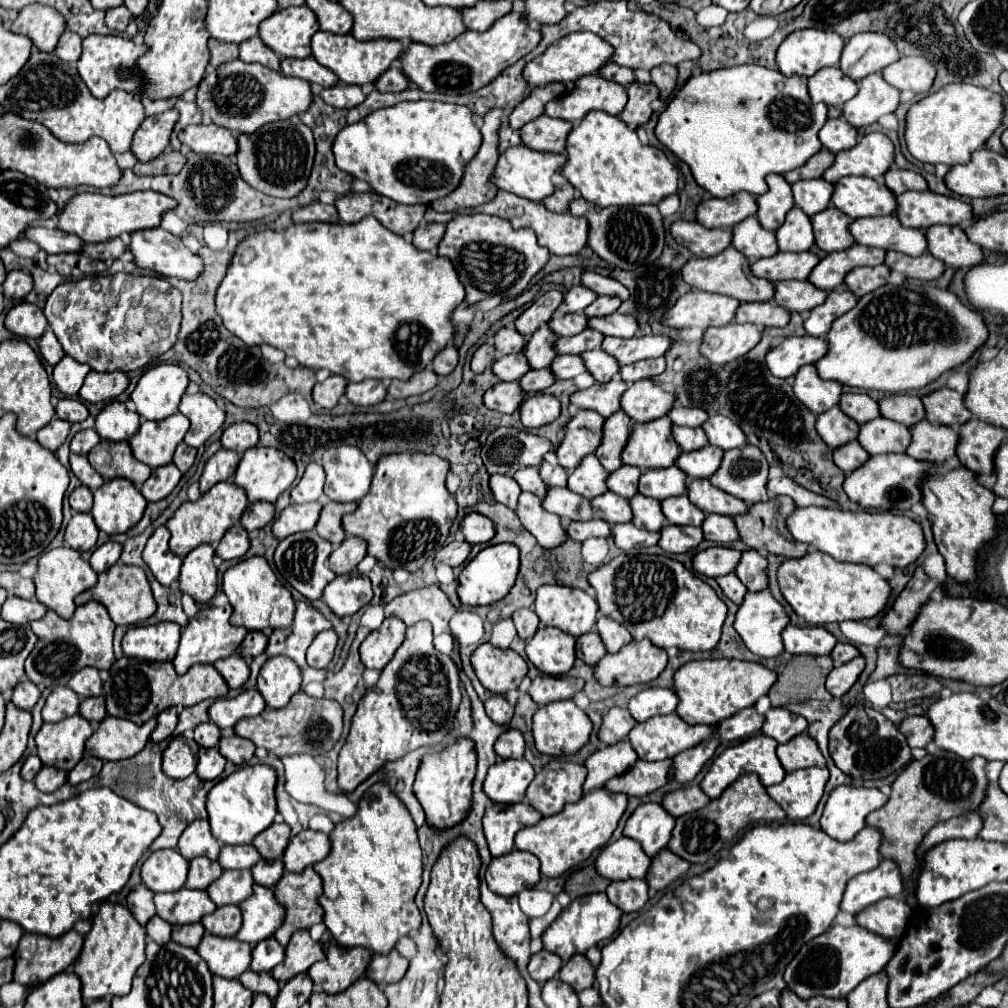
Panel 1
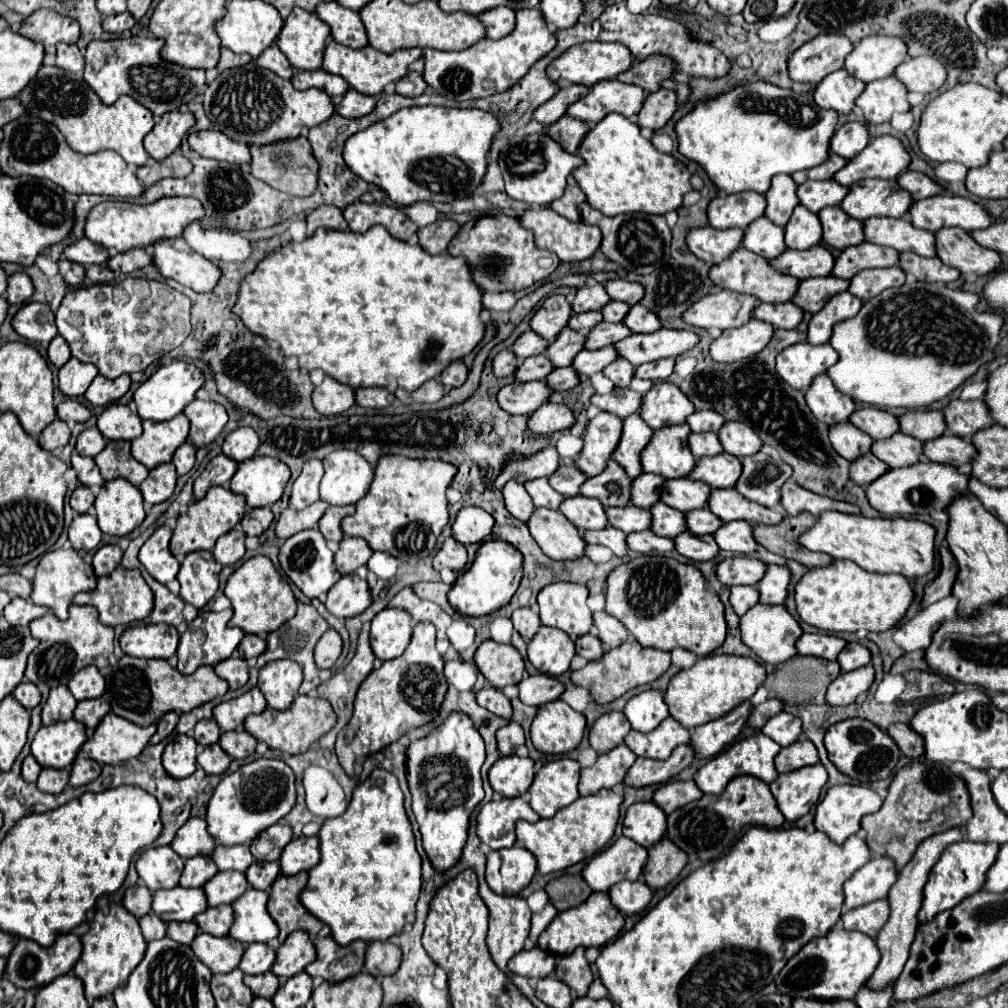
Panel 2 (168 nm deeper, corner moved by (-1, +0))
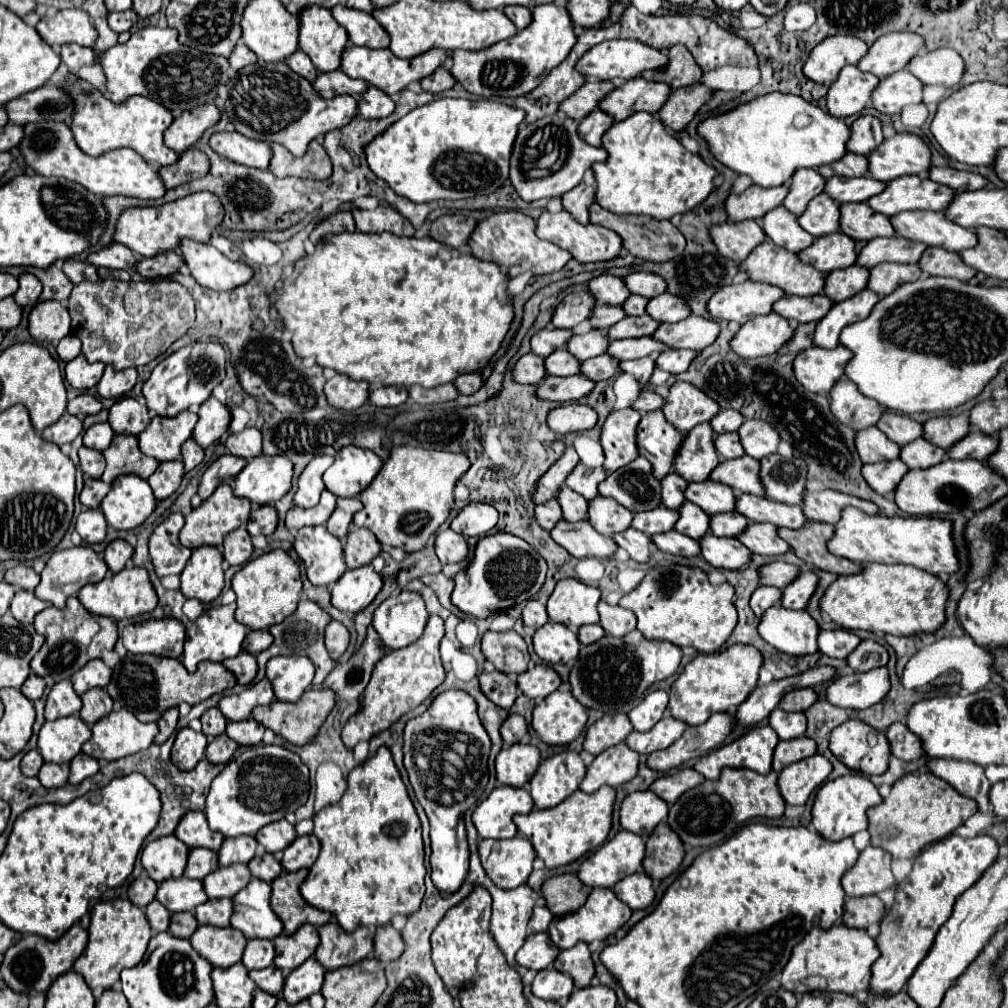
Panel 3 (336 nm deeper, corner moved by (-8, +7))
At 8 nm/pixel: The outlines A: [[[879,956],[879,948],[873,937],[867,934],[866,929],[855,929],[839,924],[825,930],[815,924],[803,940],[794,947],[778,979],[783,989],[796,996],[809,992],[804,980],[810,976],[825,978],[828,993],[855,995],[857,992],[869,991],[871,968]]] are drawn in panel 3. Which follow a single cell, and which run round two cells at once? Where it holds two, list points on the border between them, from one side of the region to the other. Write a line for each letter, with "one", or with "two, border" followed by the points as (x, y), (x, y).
A: one

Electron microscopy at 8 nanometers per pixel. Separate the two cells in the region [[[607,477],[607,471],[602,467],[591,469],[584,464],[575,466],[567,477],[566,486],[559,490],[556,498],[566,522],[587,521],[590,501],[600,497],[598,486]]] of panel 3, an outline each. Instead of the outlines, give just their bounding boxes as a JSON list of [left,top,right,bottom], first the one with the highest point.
[[566,464,607,501],[556,486,590,522]]

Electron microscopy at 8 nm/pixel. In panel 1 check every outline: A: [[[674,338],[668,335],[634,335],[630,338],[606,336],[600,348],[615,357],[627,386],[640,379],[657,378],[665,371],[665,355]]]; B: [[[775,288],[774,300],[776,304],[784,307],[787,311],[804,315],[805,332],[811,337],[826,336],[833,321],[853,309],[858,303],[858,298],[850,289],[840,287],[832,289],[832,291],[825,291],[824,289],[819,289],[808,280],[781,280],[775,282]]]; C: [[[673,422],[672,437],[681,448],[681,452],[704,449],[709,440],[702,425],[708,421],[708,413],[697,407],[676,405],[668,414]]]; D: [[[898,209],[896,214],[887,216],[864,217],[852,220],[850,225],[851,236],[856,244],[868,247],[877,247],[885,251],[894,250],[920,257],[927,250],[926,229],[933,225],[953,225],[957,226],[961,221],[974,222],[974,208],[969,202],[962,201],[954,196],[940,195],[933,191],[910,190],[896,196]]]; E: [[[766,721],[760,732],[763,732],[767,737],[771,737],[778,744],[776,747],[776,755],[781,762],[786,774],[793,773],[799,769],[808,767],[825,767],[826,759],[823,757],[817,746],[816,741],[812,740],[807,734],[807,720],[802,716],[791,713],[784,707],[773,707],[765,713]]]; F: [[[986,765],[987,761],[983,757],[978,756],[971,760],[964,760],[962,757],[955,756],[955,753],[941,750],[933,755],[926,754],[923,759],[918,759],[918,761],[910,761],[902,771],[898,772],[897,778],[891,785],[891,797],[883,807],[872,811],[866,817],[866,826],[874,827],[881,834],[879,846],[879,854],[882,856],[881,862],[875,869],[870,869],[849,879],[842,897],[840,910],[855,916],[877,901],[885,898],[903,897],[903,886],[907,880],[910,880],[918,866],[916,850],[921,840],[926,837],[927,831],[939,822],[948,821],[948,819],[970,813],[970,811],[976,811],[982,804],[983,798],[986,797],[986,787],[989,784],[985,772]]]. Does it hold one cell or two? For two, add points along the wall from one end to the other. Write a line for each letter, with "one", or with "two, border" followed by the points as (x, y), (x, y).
A: two, border (662, 357), (642, 358), (621, 366)
B: two, border (828, 291), (822, 303), (811, 308), (804, 315)
C: two, border (673, 426), (687, 426), (701, 427)
D: two, border (896, 214), (895, 216), (905, 226), (921, 228), (925, 231)
E: two, border (805, 732), (800, 732), (788, 741), (778, 744)
F: two, border (882, 858), (891, 859), (898, 866), (900, 875), (905, 882)

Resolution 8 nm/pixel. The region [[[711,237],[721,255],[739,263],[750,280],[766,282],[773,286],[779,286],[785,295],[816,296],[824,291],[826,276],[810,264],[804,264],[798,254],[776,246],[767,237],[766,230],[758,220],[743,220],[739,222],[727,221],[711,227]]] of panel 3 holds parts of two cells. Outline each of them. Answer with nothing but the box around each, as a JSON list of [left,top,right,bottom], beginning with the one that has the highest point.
[[711,220,768,263],[739,240,826,296]]

